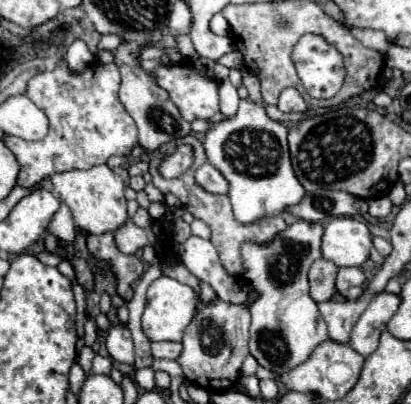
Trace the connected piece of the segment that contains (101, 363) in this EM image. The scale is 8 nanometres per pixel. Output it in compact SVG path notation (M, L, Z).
M100 354L94 356L94 362L92 362L92 374L110 374L112 370L112 362Z

